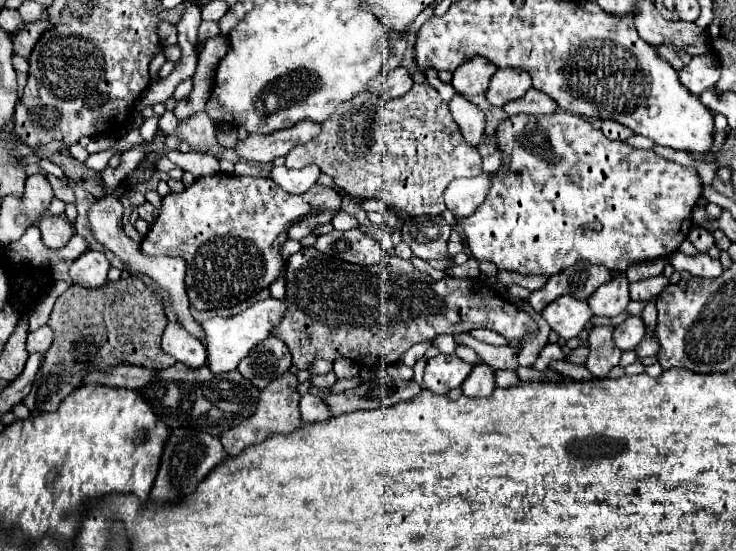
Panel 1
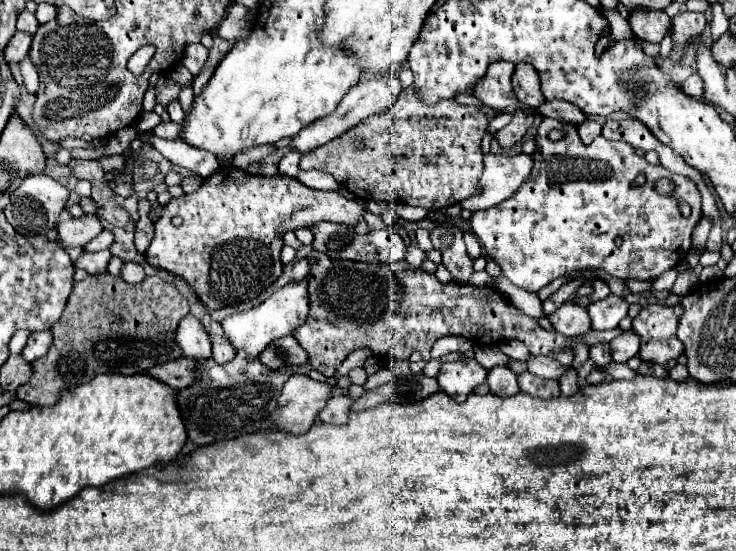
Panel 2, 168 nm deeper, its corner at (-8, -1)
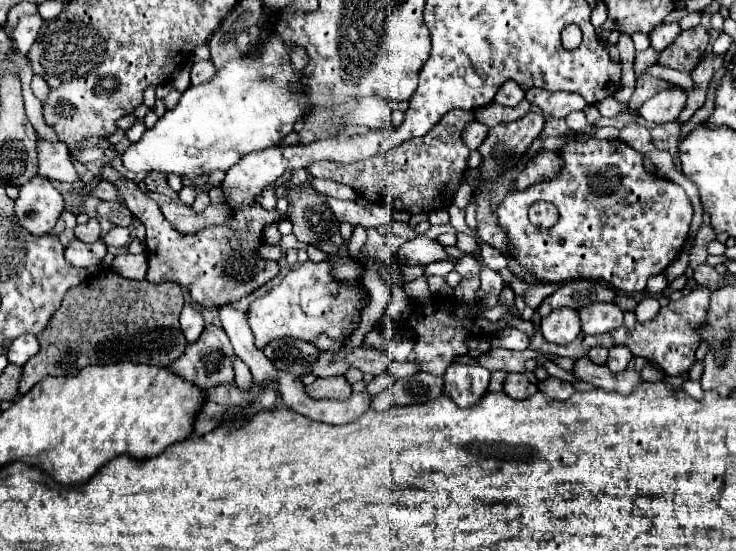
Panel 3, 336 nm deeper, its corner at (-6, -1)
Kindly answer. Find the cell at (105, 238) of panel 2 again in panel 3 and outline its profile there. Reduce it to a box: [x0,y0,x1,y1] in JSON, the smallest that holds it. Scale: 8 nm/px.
[102,228,130,248]

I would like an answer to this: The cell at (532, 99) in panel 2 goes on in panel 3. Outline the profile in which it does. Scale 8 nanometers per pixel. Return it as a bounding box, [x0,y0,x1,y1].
[526,88,586,118]

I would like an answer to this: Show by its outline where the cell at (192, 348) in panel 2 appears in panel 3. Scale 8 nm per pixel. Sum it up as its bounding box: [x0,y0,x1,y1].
[180,306,204,344]

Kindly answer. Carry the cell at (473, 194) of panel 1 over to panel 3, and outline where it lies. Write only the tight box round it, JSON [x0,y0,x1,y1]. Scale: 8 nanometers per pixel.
[512,150,558,190]

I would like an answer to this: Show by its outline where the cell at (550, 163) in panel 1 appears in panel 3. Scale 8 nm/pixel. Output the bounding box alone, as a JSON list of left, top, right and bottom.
[496,134,692,294]

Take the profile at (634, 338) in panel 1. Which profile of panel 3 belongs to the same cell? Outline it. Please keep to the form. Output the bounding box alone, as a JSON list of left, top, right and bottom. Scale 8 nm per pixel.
[606,346,632,372]

